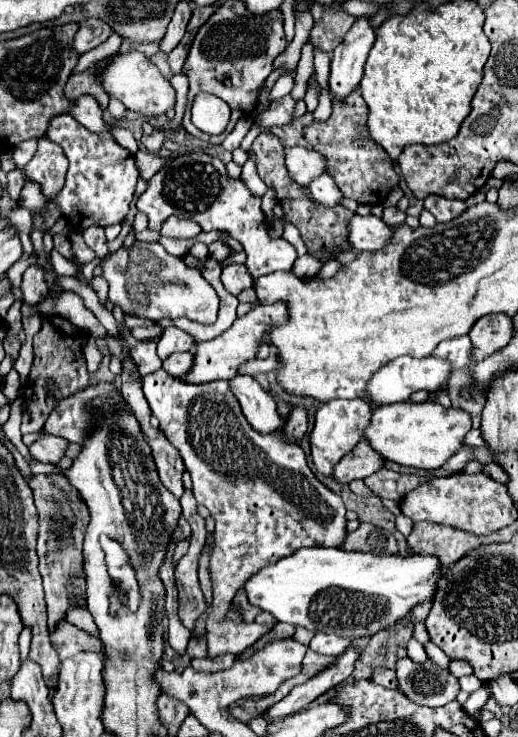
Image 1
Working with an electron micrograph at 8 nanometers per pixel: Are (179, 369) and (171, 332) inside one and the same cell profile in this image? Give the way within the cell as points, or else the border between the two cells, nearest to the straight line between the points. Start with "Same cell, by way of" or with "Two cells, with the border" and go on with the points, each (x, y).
Two cells, with the border (163, 362), (164, 359), (168, 359), (168, 357), (170, 357), (170, 355), (172, 354), (192, 351)

